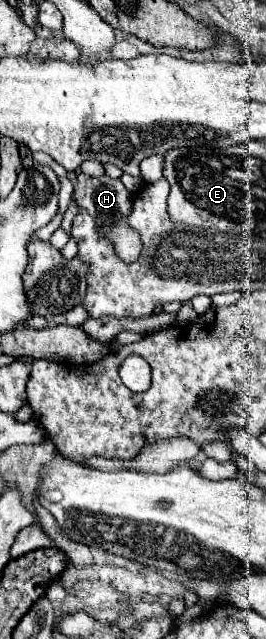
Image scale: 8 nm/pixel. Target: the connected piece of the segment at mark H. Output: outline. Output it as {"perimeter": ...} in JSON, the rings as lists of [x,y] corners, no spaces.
{"perimeter":[[[84,173],[78,175],[76,185],[74,185],[74,203],[78,203],[86,213],[90,213],[100,229],[104,231],[104,235],[108,235],[116,247],[116,253],[120,255],[128,255],[128,257],[138,257],[140,249],[142,249],[142,241],[140,235],[128,227],[128,213],[132,211],[132,203],[130,203],[130,193],[128,189],[122,185],[120,179],[112,179],[108,175],[102,177],[88,177]]]}

